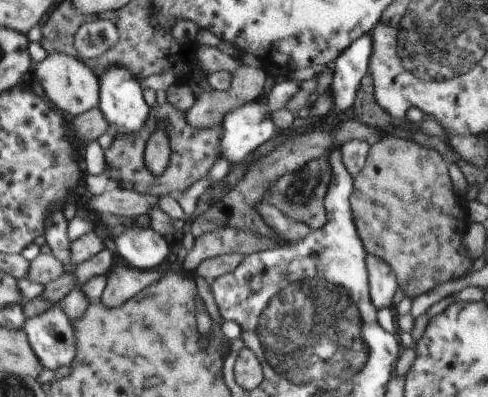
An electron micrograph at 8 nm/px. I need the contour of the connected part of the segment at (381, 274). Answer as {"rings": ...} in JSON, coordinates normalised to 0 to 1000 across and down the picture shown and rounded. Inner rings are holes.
{"rings":[[[752,640],[748,660],[758,693],[758,746],[768,773],[781,778],[803,768],[801,748],[818,718],[809,685],[789,655],[766,642]]]}

